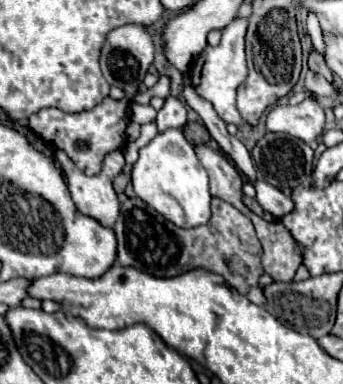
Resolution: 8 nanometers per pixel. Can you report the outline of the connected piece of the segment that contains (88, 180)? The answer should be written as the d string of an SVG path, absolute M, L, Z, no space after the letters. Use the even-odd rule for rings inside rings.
M56 149L56 161L62 165L64 173L66 173L66 179L68 179L68 189L70 189L70 195L72 195L72 201L76 203L76 207L88 215L88 217L94 217L96 221L100 221L104 227L114 227L116 219L118 219L118 213L120 213L120 201L112 189L112 179L122 171L124 167L124 155L122 151L112 151L104 157L102 161L102 169L100 173L96 175L86 175L82 169L76 167L76 163L60 149Z

